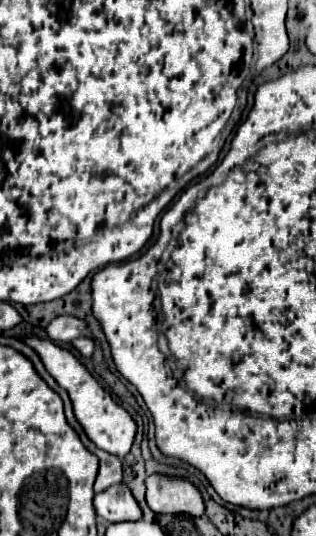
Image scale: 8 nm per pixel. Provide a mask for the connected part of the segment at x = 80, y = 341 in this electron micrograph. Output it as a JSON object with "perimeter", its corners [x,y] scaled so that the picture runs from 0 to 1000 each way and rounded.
{"perimeter":[[[247,629],[228,636],[228,644],[253,655],[259,666],[291,666],[291,659],[297,659],[297,636],[278,629]]]}

